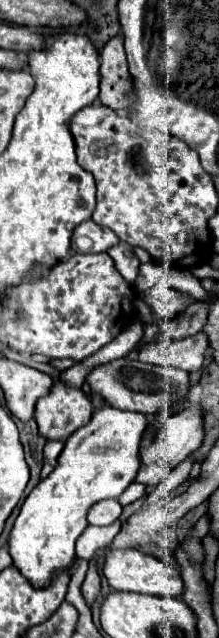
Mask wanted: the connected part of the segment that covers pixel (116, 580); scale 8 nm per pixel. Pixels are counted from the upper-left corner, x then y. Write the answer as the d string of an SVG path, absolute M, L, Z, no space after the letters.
M111 549L105 555L103 575L107 577L109 585L117 591L137 591L137 593L161 595L161 597L179 597L183 593L181 575L173 565L159 561L151 555L145 555L137 549Z

